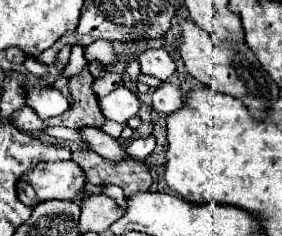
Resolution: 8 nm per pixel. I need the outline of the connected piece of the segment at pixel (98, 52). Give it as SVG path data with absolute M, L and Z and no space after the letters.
M97 40L95 44L85 46L83 52L85 52L85 58L89 62L97 62L103 68L107 68L107 66L111 66L111 64L115 64L119 60L119 56L117 56L111 40Z

